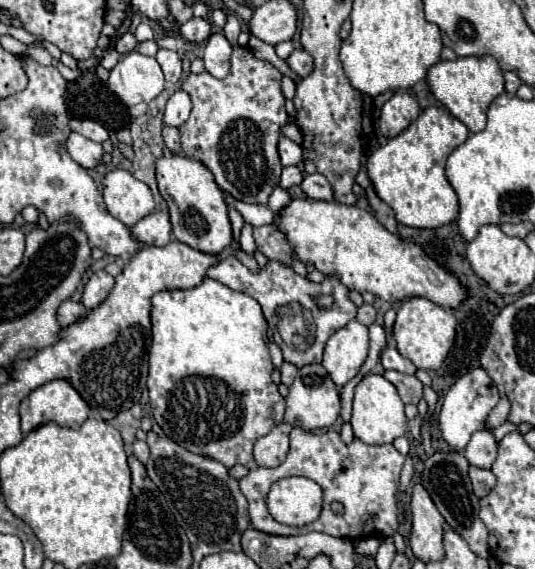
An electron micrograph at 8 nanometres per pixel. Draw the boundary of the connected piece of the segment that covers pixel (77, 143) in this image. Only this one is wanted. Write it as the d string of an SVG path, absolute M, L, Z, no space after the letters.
M78 132L70 134L66 146L68 146L68 152L70 152L72 160L78 162L84 168L96 168L102 162L102 154L104 154L102 144L92 142Z

